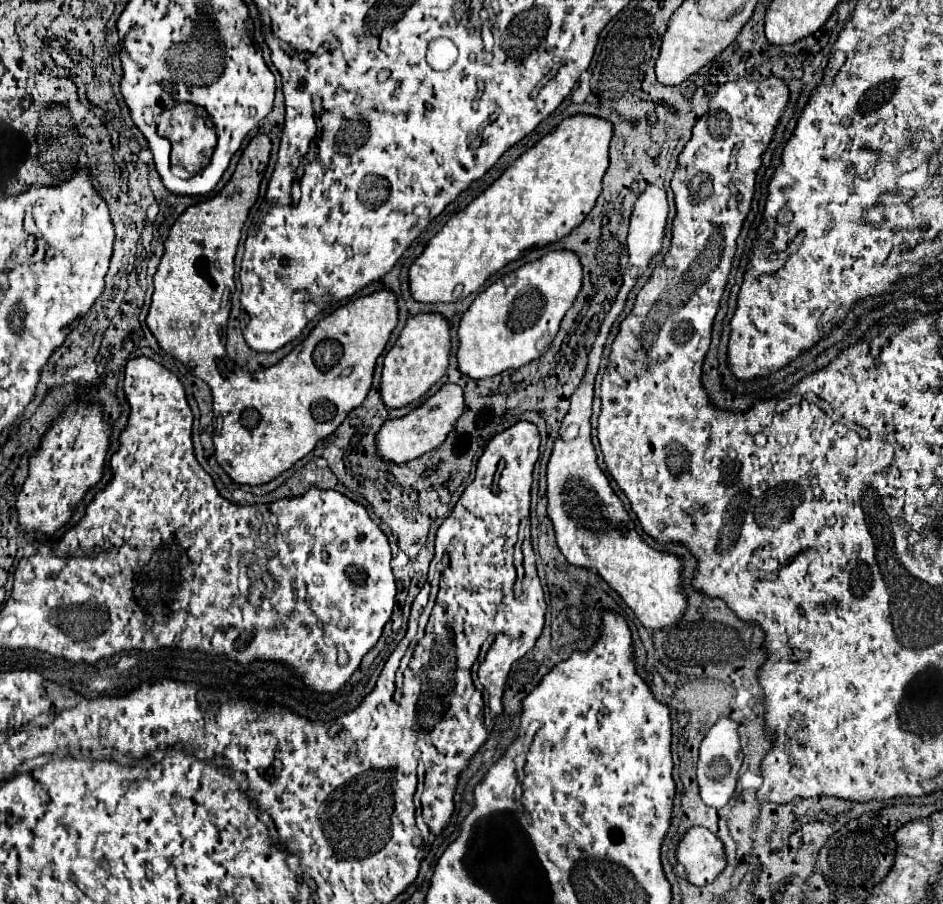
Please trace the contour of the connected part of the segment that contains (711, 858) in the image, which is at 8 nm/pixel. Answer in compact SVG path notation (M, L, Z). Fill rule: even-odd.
M691 827L677 843L677 861L685 867L687 881L703 887L725 869L723 843L705 827Z

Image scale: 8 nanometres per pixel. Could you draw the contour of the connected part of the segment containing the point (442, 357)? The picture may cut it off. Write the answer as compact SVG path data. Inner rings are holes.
M435 313L409 317L397 341L383 359L383 375L381 375L383 405L387 409L401 409L421 399L429 391L429 387L445 375L449 365L449 349L451 349L451 335L447 319Z

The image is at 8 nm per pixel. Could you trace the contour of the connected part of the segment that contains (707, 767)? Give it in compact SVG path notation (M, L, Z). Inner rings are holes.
M721 717L703 737L699 745L699 761L697 761L697 781L699 781L699 795L705 805L709 807L725 807L729 799L733 797L735 783L737 783L737 773L743 763L743 753L741 753L741 743L737 735L737 723Z

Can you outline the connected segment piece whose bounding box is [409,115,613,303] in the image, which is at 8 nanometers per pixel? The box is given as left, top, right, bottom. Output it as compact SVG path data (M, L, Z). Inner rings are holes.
M589 115L563 119L427 243L409 269L411 297L419 303L465 299L523 251L569 235L583 223L601 193L611 137L613 125L605 119Z

